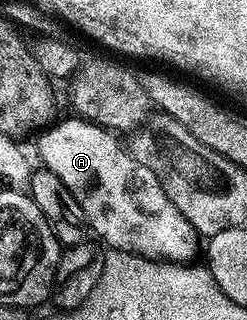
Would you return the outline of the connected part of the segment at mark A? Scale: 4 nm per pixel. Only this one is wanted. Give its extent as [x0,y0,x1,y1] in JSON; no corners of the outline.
[36,115,198,262]

